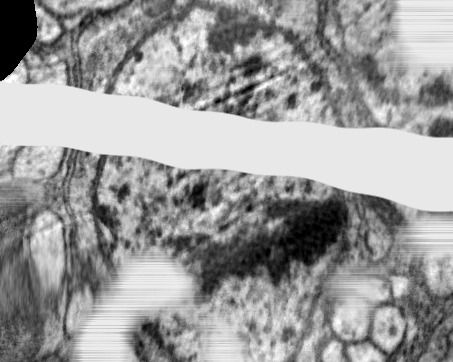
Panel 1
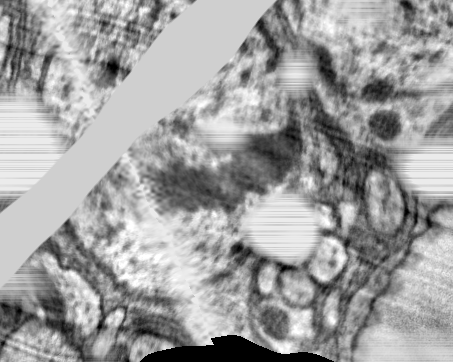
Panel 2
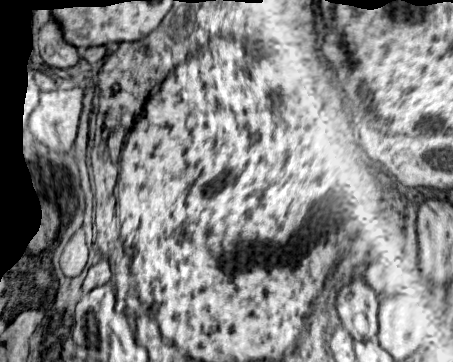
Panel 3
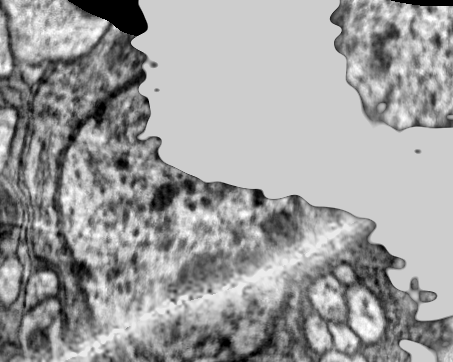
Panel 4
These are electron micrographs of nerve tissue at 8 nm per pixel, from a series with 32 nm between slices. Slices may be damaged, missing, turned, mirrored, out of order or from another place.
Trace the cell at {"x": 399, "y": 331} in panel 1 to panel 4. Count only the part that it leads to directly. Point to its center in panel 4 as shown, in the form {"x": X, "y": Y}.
{"x": 365, "y": 317}

